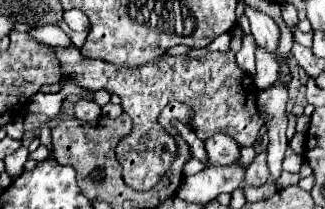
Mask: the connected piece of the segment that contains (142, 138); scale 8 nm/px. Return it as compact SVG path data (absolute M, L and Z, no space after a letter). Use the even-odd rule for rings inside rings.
M73 44L67 48L53 46L53 52L61 64L61 86L77 84L91 92L105 88L111 94L119 94L123 110L133 120L133 128L119 140L115 152L119 164L123 166L123 180L133 190L151 190L177 158L177 144L173 136L159 124L161 110L173 100L185 102L195 110L193 132L199 140L209 140L221 132L237 140L239 146L253 146L259 130L265 126L257 112L257 88L253 86L253 78L237 66L233 50L211 52L199 58L165 54L141 66L115 66L105 60L89 60Z

